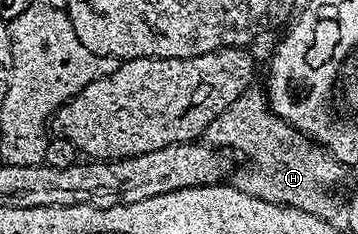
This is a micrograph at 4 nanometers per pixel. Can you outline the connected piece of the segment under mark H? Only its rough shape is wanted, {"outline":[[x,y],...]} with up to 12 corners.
{"outline":[[247,90],[204,133],[243,152],[240,188],[325,217],[332,160]]}

